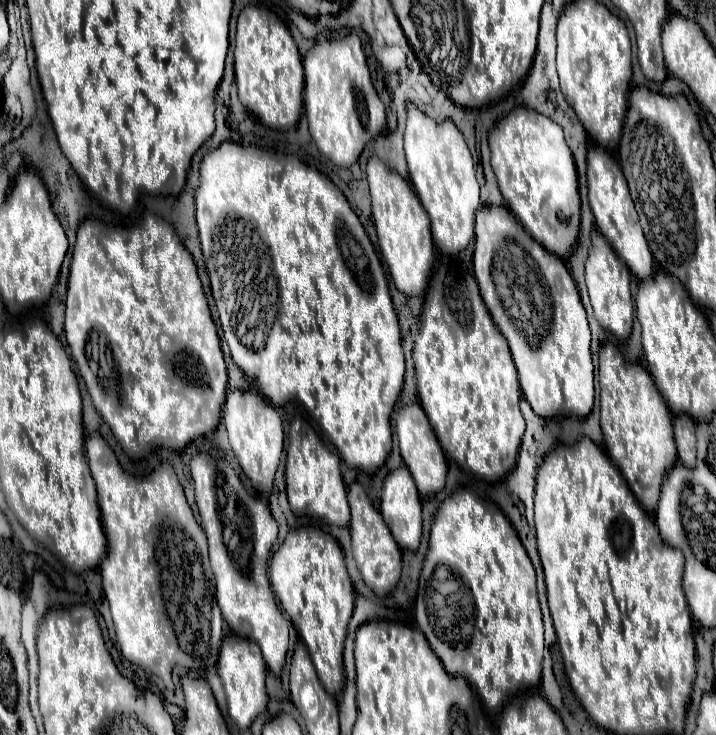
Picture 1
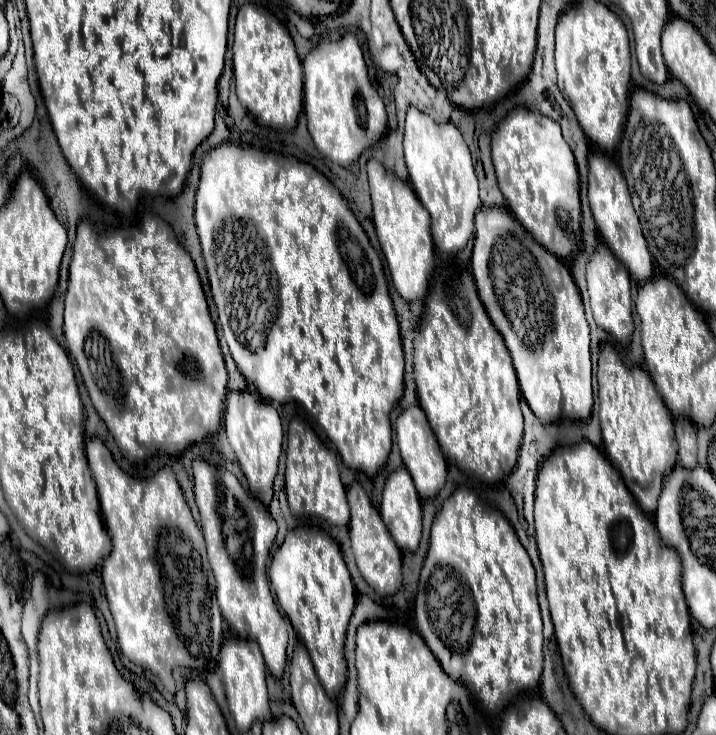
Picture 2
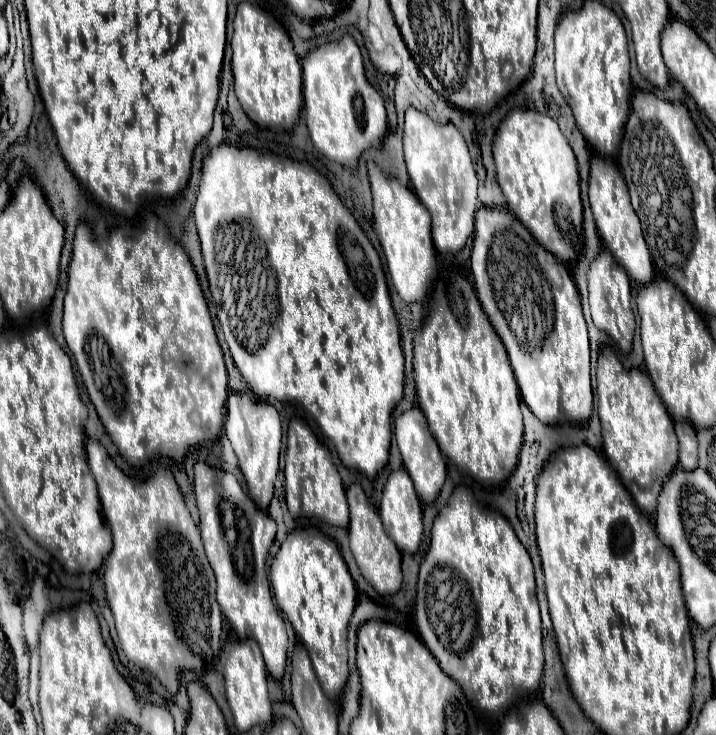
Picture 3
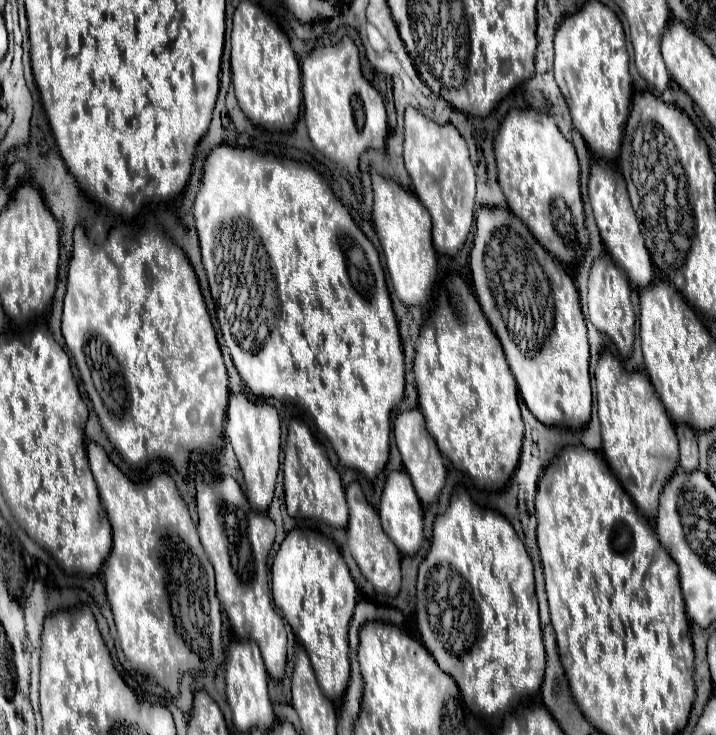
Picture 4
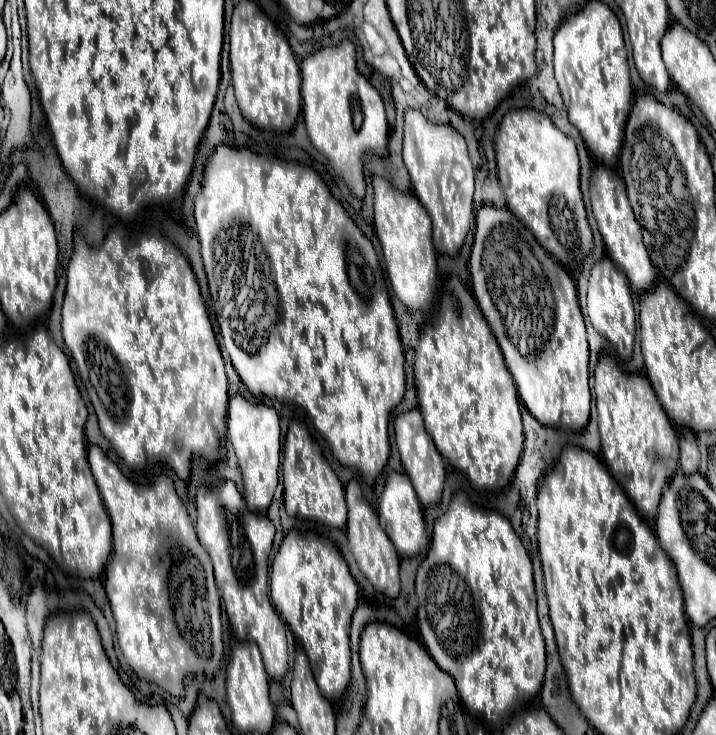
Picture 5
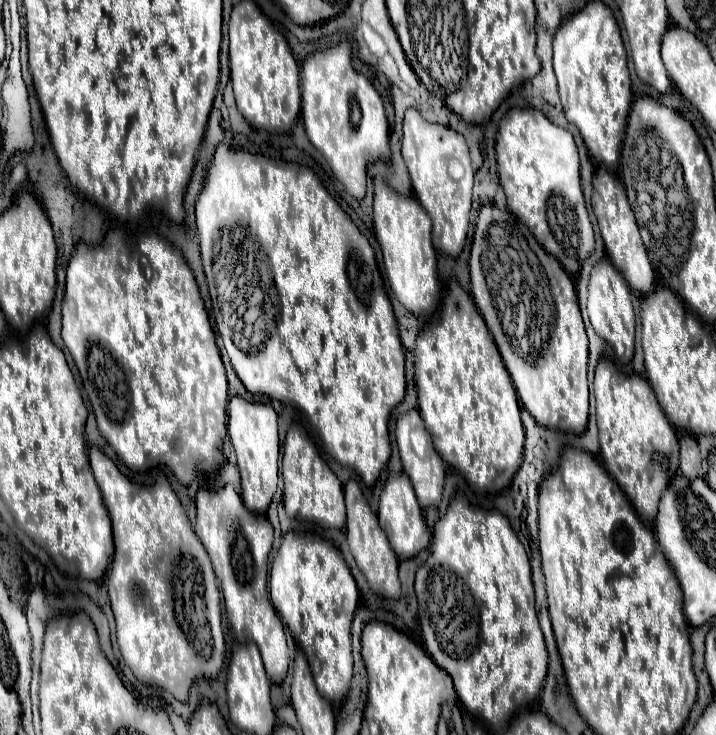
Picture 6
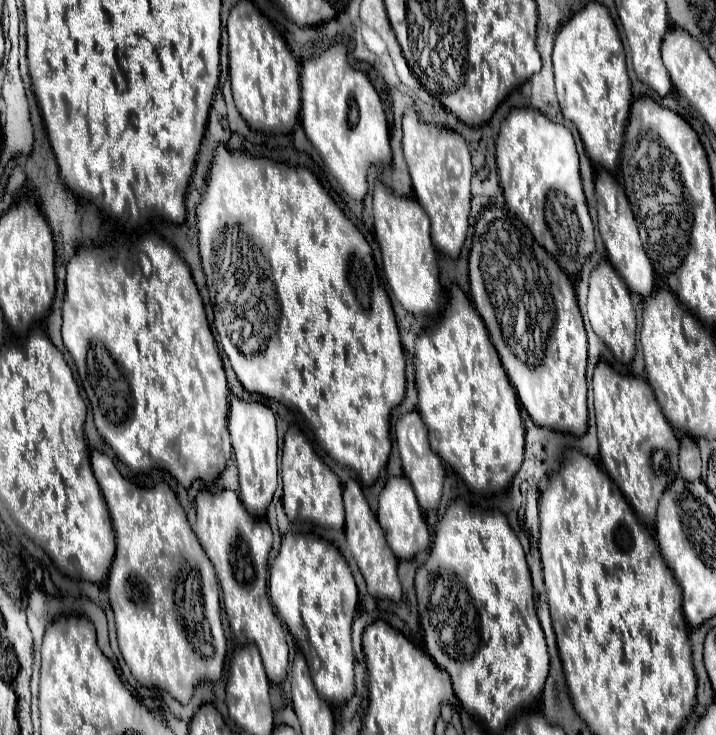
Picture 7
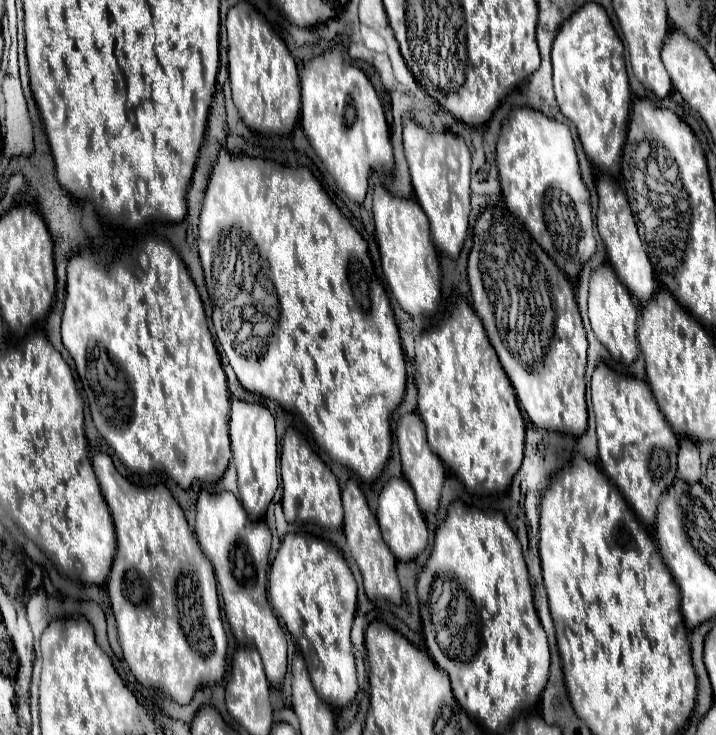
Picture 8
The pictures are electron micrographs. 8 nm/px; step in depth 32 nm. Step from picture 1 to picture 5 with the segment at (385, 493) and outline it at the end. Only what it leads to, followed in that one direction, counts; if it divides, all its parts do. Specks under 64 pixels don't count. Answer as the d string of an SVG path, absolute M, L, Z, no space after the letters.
M390 472L386 478L384 492L380 496L380 506L378 506L378 516L384 532L396 546L400 556L416 556L422 546L426 546L428 536L424 530L424 516L422 516L422 506L416 498L416 492L412 488L412 482L408 480L408 474L404 472Z

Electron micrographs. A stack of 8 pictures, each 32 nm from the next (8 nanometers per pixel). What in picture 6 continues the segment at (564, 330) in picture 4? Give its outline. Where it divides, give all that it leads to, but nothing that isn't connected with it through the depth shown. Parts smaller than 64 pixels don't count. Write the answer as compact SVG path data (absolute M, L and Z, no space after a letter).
M482 206L470 254L472 298L486 320L520 402L546 428L584 432L588 424L588 338L576 288L530 230L506 208Z

